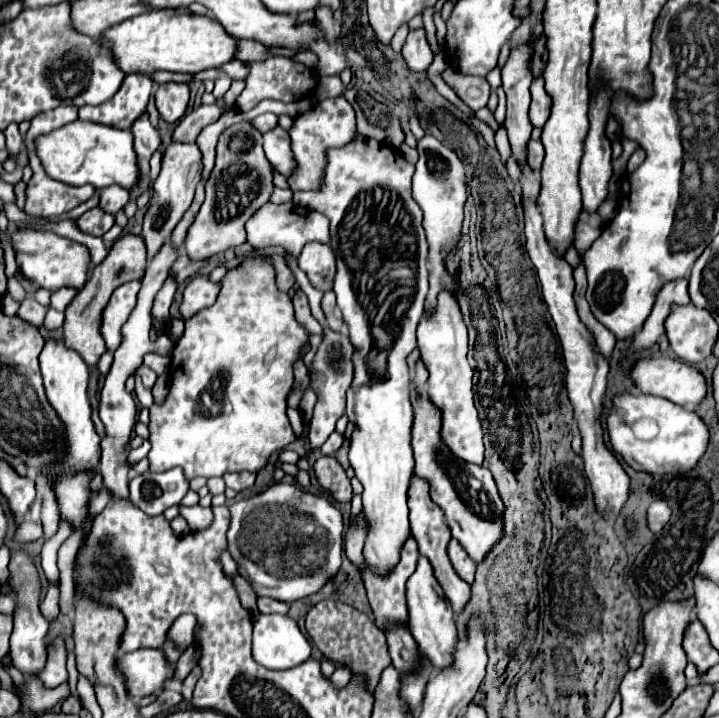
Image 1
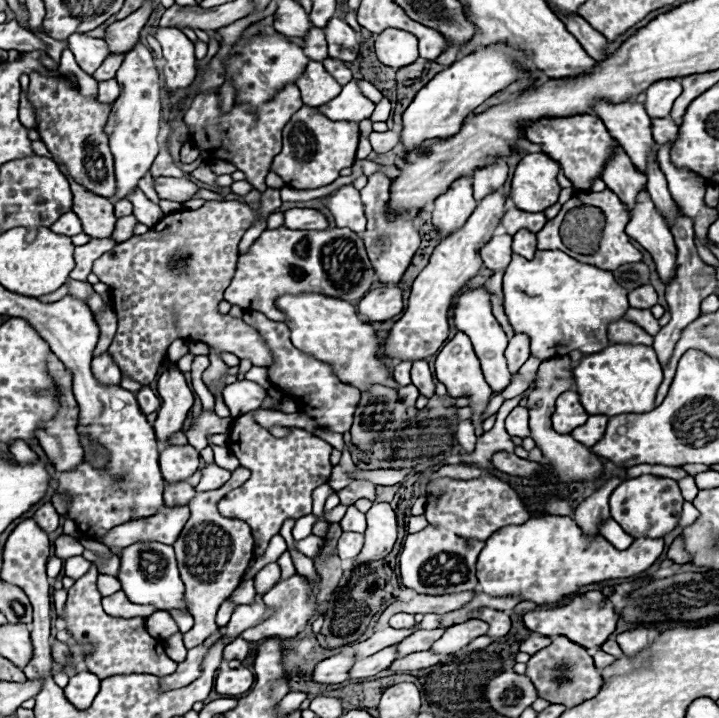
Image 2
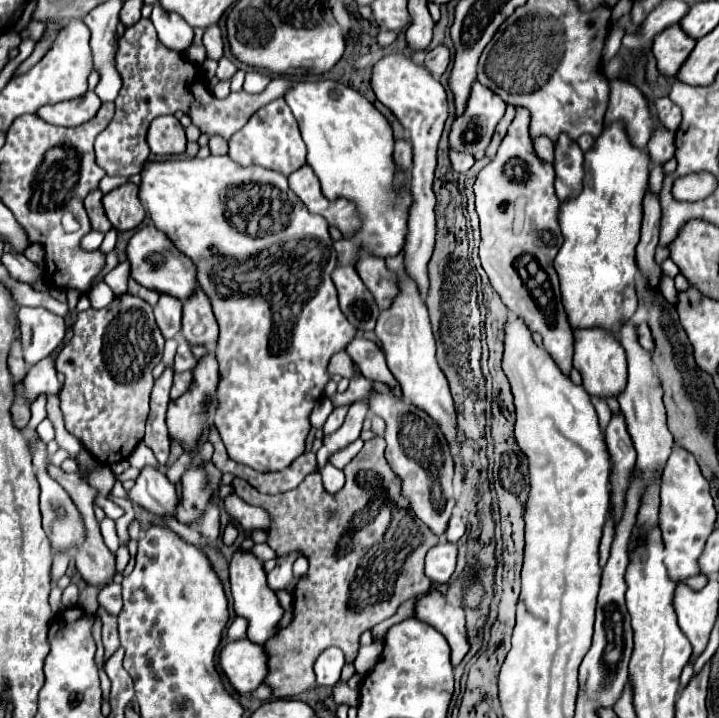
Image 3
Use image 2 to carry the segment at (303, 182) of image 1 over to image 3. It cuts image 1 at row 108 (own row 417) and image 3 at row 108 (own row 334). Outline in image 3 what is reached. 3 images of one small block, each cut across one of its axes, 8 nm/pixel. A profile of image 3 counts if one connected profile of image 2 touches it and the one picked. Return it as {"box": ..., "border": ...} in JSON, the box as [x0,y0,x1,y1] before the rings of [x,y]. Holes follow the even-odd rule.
{"box":[228,98,306,176],"border":[[[278,98],[278,100],[262,106],[262,110],[258,110],[248,120],[248,124],[228,140],[228,144],[230,144],[228,156],[234,162],[238,162],[240,166],[258,164],[262,168],[276,170],[284,176],[290,176],[294,170],[298,170],[306,164],[306,146],[300,138],[300,130],[294,124],[294,116],[284,98]]]}

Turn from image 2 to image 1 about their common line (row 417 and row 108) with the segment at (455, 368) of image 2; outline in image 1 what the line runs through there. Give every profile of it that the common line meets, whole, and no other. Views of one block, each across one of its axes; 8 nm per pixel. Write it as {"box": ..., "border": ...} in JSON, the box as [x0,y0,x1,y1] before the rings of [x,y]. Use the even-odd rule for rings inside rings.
{"box":[444,68,490,110],"border":[[[446,68],[444,70],[444,80],[446,84],[456,92],[456,96],[468,104],[472,110],[480,110],[488,104],[490,96],[490,84],[486,78],[478,76],[466,76],[456,68]]]}

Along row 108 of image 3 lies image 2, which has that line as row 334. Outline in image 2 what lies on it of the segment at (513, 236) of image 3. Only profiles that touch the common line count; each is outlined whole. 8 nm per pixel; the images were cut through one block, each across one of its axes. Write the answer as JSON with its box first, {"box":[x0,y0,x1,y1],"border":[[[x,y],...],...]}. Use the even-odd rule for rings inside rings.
{"box":[504,334,530,374],"border":[[[516,334],[514,338],[510,338],[510,344],[504,352],[506,360],[508,360],[508,368],[512,374],[516,374],[520,370],[520,366],[528,360],[530,356],[530,340],[526,334]]]}

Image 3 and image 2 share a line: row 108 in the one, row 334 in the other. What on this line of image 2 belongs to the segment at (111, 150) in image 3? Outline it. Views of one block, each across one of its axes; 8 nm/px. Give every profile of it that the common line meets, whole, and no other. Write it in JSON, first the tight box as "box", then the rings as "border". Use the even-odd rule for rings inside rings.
{"box":[92,200,272,390],"border":[[[212,200],[212,204],[200,210],[180,210],[164,216],[146,234],[132,236],[94,262],[92,272],[100,282],[110,286],[112,308],[118,316],[118,332],[108,354],[122,370],[122,376],[142,386],[154,382],[164,352],[176,338],[188,342],[202,340],[212,348],[210,366],[202,380],[206,386],[214,384],[218,390],[226,386],[220,380],[220,376],[226,374],[226,366],[220,358],[222,352],[250,360],[254,366],[272,364],[270,350],[255,328],[242,318],[218,312],[218,304],[224,300],[224,290],[230,286],[236,270],[238,242],[256,216],[246,202]]]}

